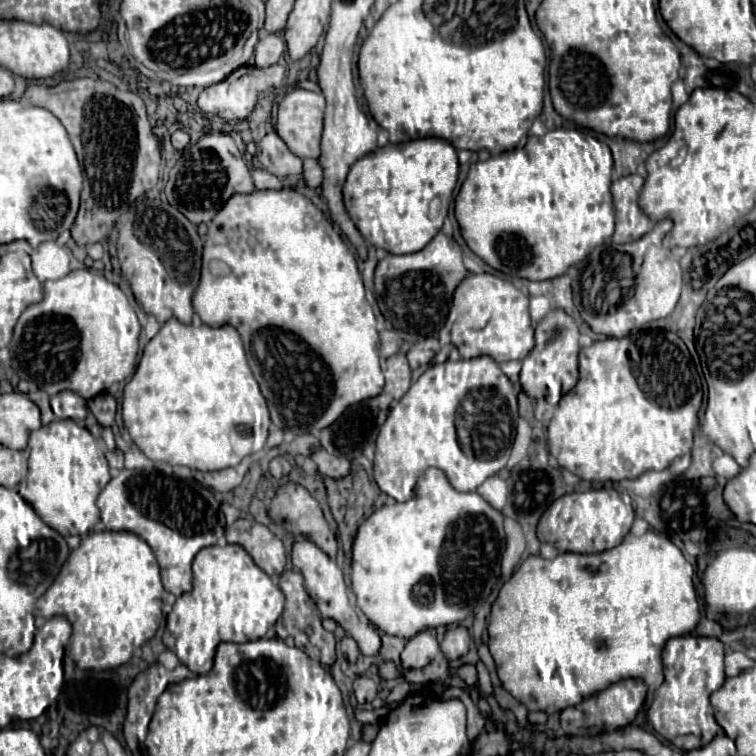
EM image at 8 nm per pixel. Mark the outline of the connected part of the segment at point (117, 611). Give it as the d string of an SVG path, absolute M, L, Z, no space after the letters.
M100 531L90 533L82 539L80 547L74 549L62 565L54 585L36 601L34 615L34 638L39 629L52 619L54 615L62 615L70 621L72 626L71 637L67 644L66 652L80 669L116 669L130 661L136 645L130 627L140 627L140 645L154 637L158 629L158 619L162 617L162 581L160 581L160 567L152 549L134 533L114 533L114 531Z

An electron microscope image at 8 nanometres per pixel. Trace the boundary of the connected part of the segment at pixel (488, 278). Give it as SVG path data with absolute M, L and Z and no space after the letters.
M498 274L468 275L454 291L446 322L453 323L451 342L464 359L488 355L494 361L504 363L512 359L524 359L534 347L528 297L516 288L512 280Z

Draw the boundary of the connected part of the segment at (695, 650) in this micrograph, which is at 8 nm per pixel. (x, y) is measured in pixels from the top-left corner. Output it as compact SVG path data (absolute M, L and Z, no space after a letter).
M692 634L672 637L664 647L662 661L664 661L664 683L655 692L654 699L646 713L650 725L656 733L660 733L664 737L663 739L670 741L672 745L676 745L682 751L692 751L702 745L708 745L720 729L712 717L712 707L710 707L708 697L726 679L724 677L724 645L722 645L722 641L718 641L714 637L695 637Z

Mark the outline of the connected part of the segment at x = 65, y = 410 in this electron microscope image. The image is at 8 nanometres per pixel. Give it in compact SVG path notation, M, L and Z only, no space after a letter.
M60 391L50 399L50 405L58 419L72 419L76 423L84 423L88 415L86 399L76 395L74 391Z

